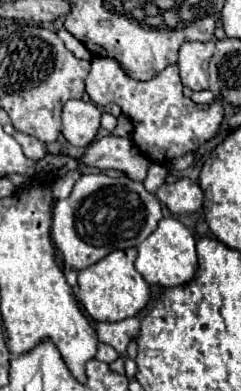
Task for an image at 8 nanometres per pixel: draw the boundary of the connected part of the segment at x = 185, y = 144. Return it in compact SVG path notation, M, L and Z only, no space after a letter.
M94 59L86 79L86 93L96 105L116 103L122 109L122 113L134 123L132 137L136 145L140 145L144 151L156 151L148 153L152 163L168 163L186 155L188 151L196 151L202 143L218 133L224 119L220 101L214 101L212 105L196 105L182 93L178 65L168 65L150 81L134 81L116 59Z

